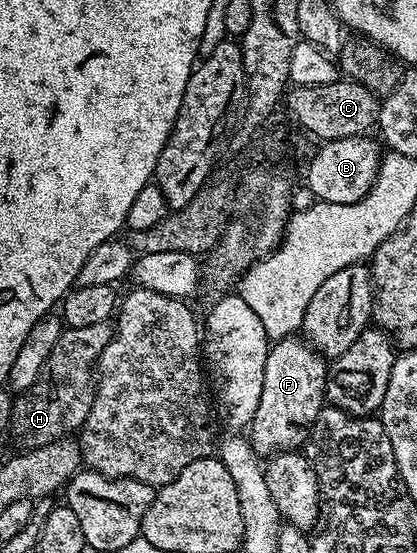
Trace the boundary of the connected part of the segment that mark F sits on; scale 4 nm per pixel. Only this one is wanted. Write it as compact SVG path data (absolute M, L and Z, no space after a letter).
M291 337L271 342L268 361L264 361L264 389L260 389L260 405L248 428L250 444L260 457L277 455L279 451L301 448L310 436L310 426L326 403L328 363L305 338Z

